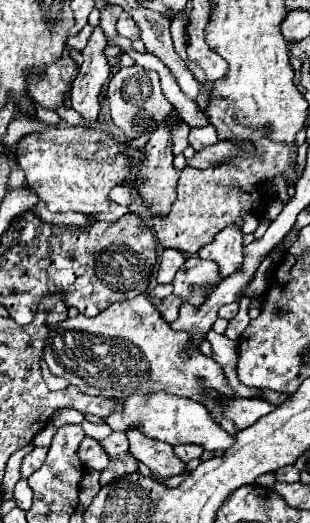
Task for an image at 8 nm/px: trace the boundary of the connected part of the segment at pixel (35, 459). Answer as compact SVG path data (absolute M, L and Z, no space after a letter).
M37 446L37 448L33 448L33 452L27 454L25 460L23 460L23 464L21 464L21 476L23 476L23 478L29 478L37 468L41 468L41 464L45 462L47 452L49 452L47 446L43 446L43 448Z

